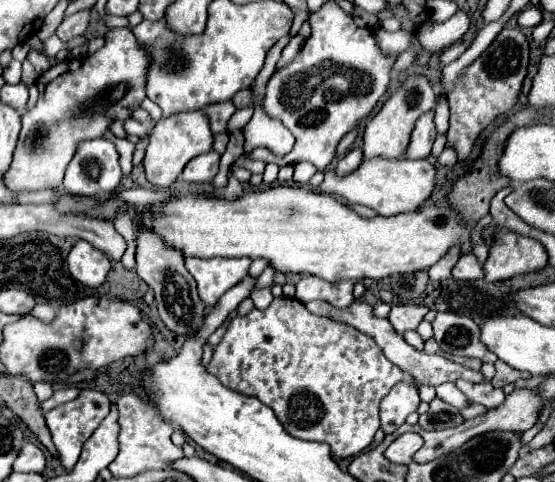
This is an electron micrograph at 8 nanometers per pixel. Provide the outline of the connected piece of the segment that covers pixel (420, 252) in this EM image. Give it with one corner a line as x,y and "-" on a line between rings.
270,186
264,190
248,190
236,200
226,200
208,194
178,194
162,204
148,204
142,208
142,226
152,228
168,248
180,250
184,258
264,258
268,266
282,274
312,274
328,282
386,278
394,274
414,274
436,264
450,246
460,244
462,254
470,252
470,228
458,224
456,212
448,206
426,206
414,212
396,216
360,218
352,208
338,202
330,194
308,190
302,186

